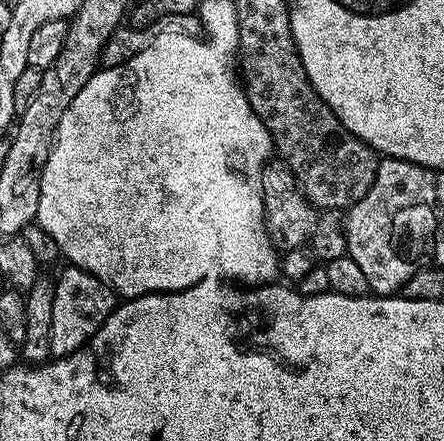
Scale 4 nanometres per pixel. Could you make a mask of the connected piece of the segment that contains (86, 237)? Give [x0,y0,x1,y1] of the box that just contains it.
[35,30,281,299]

